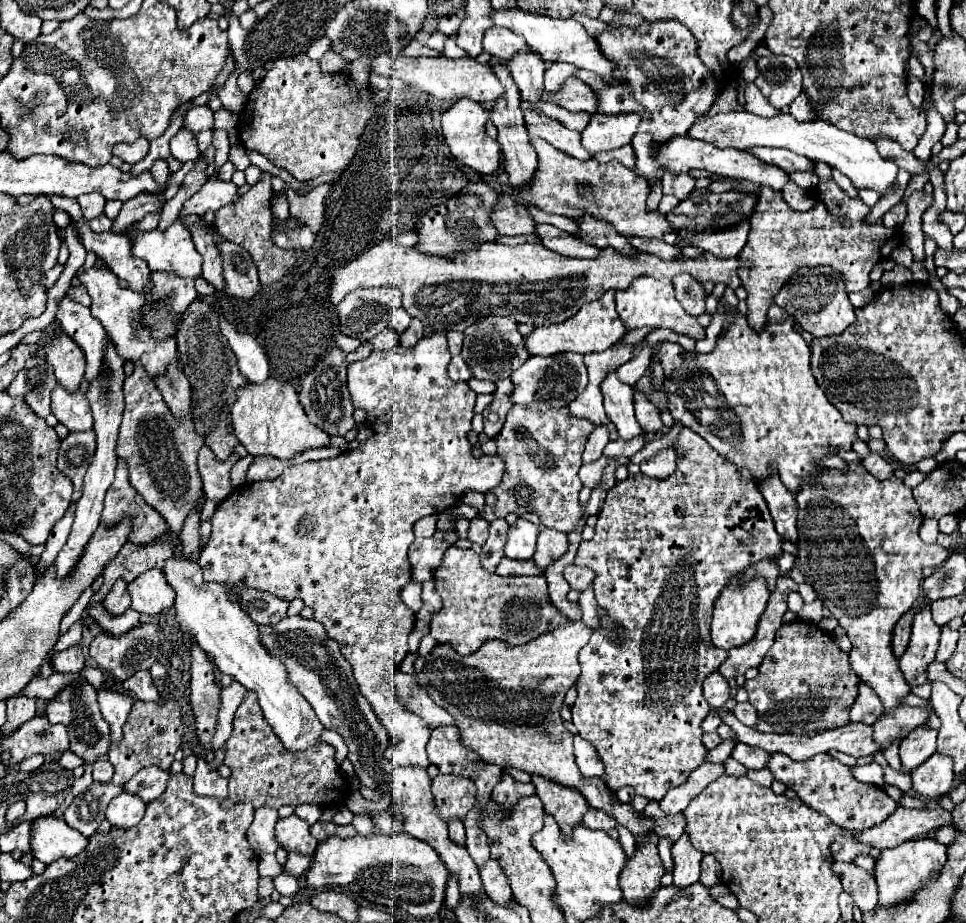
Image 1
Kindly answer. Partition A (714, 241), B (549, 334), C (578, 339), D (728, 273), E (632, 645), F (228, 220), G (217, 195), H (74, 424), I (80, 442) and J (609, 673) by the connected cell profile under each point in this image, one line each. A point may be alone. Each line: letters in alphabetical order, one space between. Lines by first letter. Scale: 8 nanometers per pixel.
A
B C
D
E J
F
G
H
I

